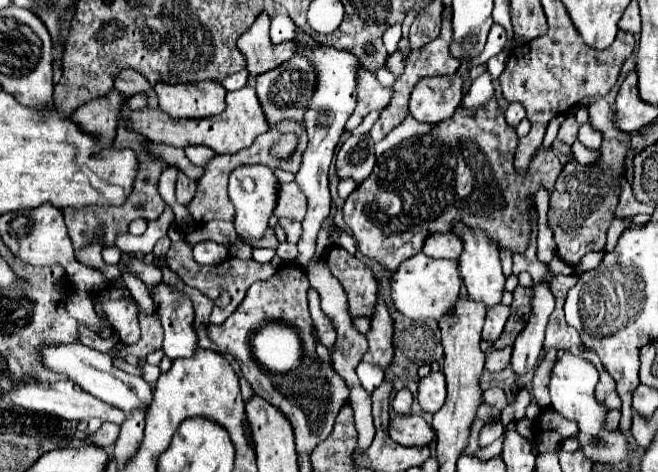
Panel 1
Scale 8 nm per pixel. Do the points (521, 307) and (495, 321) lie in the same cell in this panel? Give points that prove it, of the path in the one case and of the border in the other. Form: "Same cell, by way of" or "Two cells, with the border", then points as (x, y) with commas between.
Two cells, with the border (501, 341), (500, 336), (503, 334), (503, 329), (505, 328), (507, 319), (510, 315), (510, 306)

